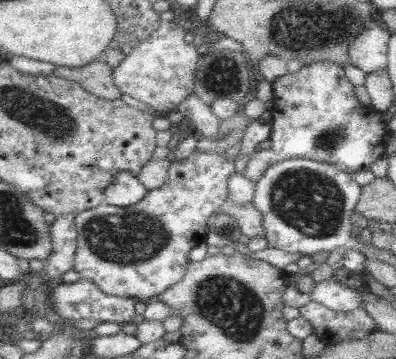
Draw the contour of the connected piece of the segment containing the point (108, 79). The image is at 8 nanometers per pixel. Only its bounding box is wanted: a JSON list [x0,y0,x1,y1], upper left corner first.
[56,59,124,100]

